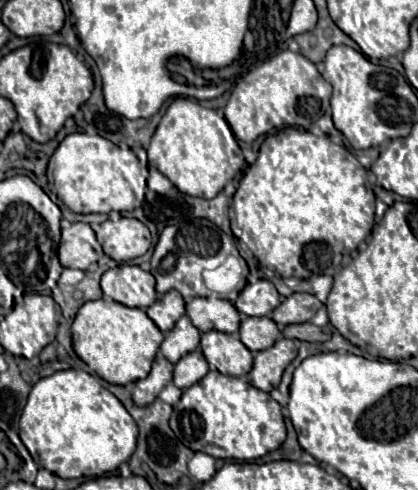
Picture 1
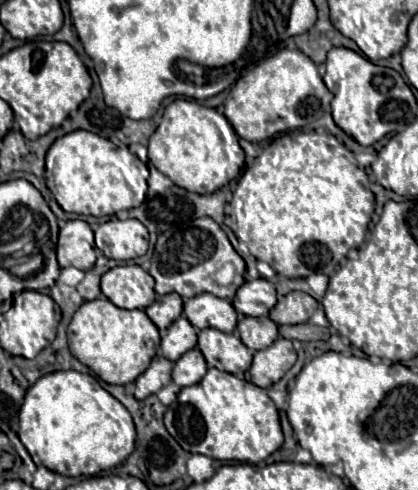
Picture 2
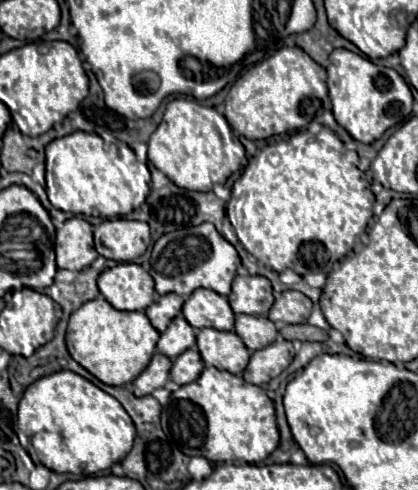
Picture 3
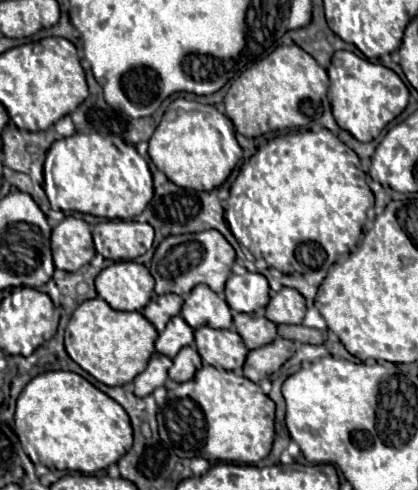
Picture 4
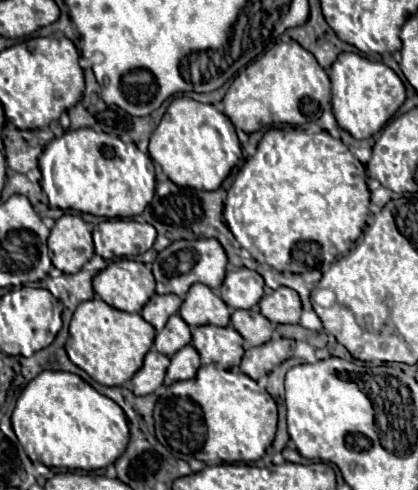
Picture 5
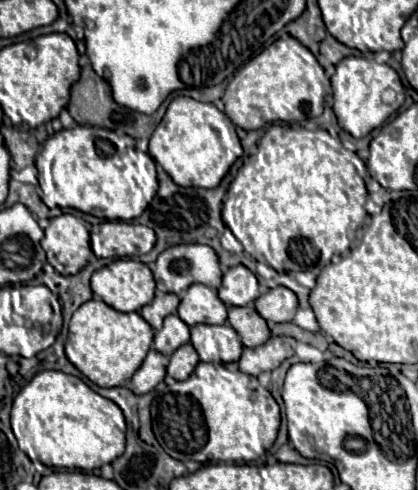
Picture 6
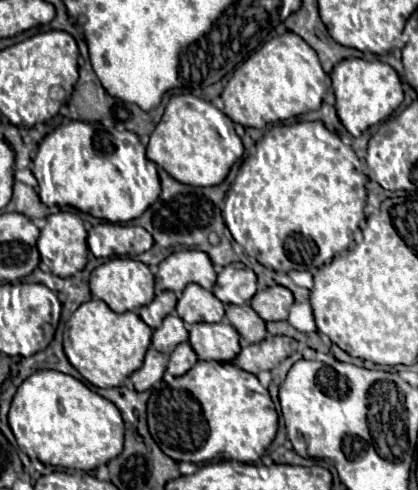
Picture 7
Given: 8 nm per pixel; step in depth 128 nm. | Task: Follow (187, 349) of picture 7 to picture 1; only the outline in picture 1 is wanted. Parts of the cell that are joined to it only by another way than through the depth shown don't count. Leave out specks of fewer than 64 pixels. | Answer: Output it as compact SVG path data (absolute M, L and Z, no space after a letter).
M200 348L190 352L188 356L182 356L174 366L174 384L182 390L190 388L198 380L202 380L208 372L208 362L204 360L204 354Z

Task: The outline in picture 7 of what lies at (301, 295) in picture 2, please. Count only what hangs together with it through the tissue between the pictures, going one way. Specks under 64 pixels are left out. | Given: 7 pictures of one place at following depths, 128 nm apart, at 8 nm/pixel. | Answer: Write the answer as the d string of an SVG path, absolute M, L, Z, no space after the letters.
M270 286L270 288L262 290L262 292L258 292L252 298L250 304L256 310L256 314L266 322L270 322L270 320L286 320L288 310L294 304L294 296L284 286Z

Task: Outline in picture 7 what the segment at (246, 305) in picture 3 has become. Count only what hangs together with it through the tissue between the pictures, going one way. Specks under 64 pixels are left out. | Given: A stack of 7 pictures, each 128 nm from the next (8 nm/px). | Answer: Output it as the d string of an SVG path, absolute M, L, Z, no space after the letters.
M228 264L218 274L212 294L224 304L246 304L256 294L256 274L242 264Z

